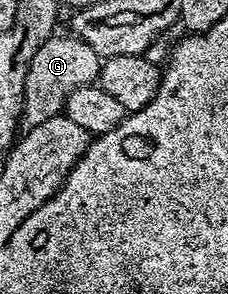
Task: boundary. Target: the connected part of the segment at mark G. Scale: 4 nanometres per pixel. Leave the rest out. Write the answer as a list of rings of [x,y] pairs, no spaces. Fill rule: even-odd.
[[[70,33],[52,34],[41,45],[41,49],[37,49],[37,53],[33,53],[33,61],[27,66],[27,76],[23,85],[23,112],[21,119],[27,127],[36,127],[41,125],[43,121],[49,121],[53,116],[60,114],[66,108],[67,94],[78,87],[85,87],[94,84],[99,77],[99,69],[101,66],[101,57],[96,54],[91,47],[85,45],[83,39],[77,39]]]

